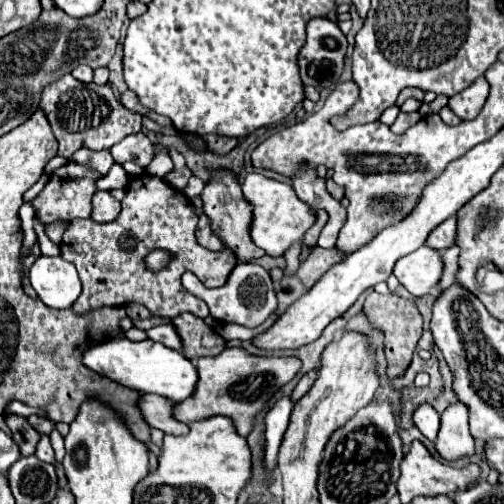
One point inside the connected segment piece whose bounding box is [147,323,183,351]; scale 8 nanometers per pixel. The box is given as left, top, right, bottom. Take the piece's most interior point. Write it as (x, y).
(167, 334)

